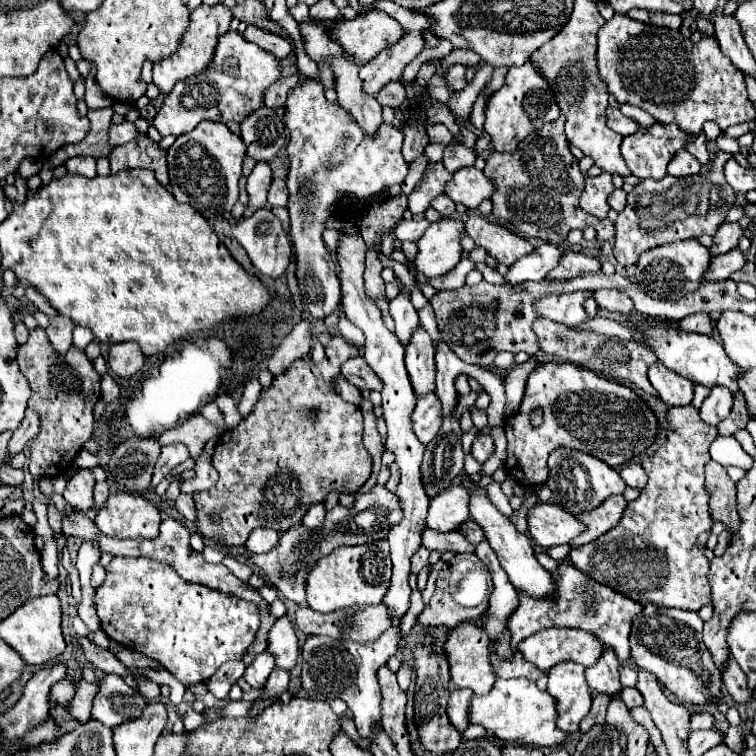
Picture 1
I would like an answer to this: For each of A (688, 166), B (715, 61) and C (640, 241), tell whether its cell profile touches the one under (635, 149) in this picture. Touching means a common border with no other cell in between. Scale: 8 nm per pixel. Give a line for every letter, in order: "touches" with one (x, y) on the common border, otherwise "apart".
A: touches (672, 158)
B: touches (678, 125)
C: touches (653, 178)

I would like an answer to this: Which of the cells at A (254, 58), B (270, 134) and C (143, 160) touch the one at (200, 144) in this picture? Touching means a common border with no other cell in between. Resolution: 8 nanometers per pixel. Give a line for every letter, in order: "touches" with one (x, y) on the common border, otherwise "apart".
A: touches (199, 123)
B: touches (245, 144)
C: touches (167, 168)

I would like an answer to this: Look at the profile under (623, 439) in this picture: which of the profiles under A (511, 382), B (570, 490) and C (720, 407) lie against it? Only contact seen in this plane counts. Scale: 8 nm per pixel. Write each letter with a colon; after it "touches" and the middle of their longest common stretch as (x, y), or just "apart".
A: touches (524, 391)
B: touches (576, 449)
C: apart

